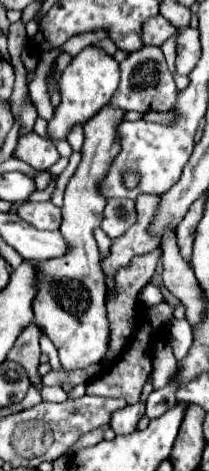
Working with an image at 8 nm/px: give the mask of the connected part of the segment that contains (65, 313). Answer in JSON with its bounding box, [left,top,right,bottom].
[33,105,123,369]

